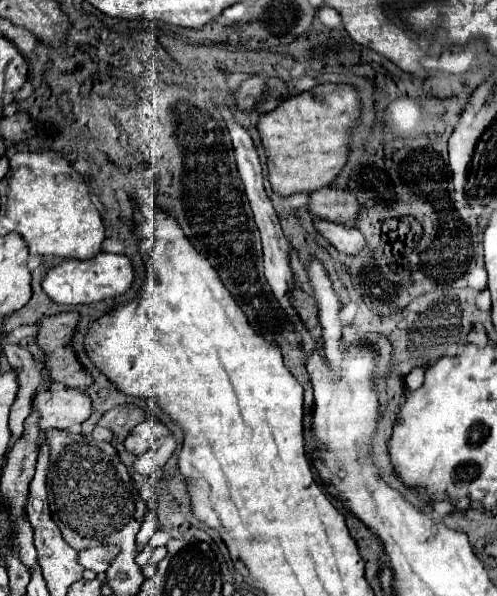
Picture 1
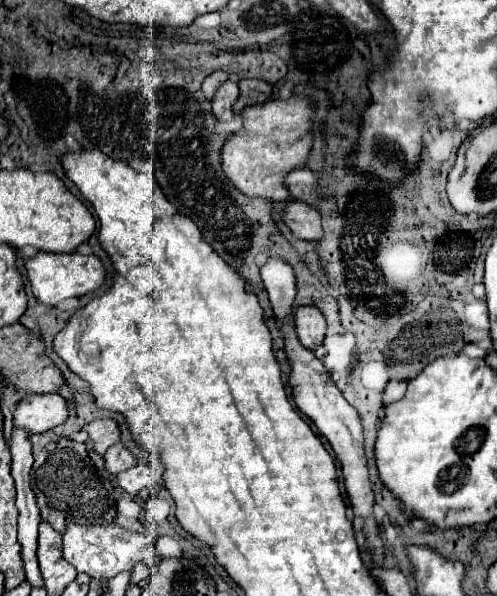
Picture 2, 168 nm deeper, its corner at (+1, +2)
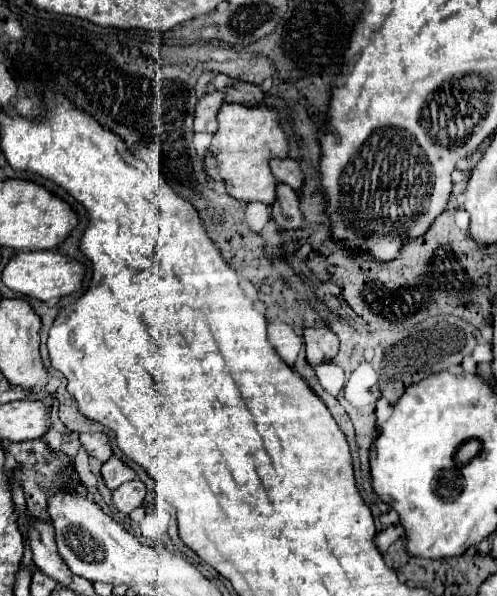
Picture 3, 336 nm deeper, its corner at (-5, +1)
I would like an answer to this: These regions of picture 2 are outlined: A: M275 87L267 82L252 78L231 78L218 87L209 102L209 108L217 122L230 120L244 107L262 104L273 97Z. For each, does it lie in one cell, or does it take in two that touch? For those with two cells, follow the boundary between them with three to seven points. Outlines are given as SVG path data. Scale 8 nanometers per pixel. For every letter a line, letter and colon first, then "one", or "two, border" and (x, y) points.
A: two, border (237, 79), (238, 96), (232, 104), (232, 109), (235, 112)

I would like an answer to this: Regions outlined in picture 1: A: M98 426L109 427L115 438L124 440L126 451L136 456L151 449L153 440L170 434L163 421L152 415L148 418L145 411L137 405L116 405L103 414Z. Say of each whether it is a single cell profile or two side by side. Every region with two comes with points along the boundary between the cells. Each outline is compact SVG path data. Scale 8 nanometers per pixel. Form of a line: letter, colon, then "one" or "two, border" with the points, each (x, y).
A: two, border (147, 418), (139, 422), (124, 439)

